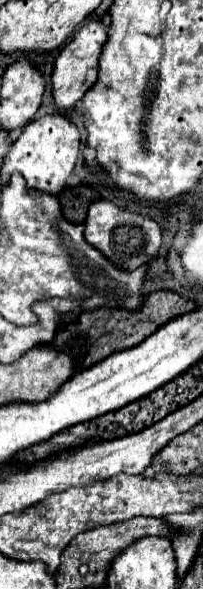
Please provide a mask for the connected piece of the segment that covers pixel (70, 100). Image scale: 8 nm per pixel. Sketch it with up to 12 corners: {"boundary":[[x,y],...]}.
{"boundary":[[83,26],[59,52],[53,102],[73,108],[97,80],[107,28]]}

